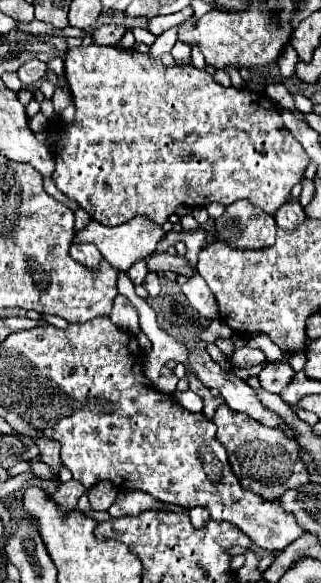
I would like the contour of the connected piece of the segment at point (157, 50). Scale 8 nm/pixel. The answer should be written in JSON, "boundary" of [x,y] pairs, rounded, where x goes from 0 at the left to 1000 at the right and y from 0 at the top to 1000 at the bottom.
{"boundary":[[[530,48],[530,51],[517,51],[511,58],[498,58],[492,69],[467,79],[461,96],[467,96],[467,99],[498,99],[505,93],[530,89],[536,79],[548,75],[548,51],[555,51],[555,48]]]}

